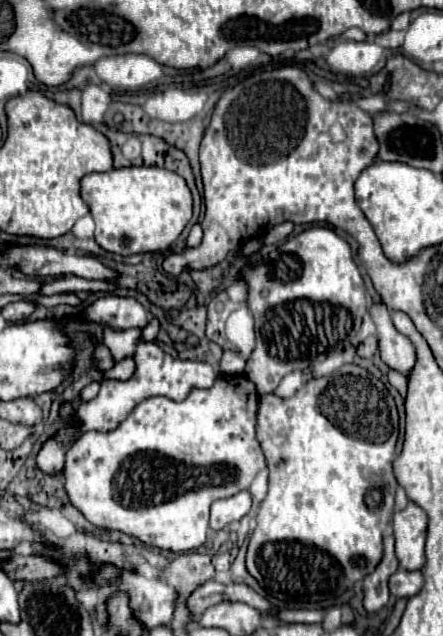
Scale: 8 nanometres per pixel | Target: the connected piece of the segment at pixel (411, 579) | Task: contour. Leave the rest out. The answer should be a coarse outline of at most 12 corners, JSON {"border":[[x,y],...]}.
{"border":[[400,568],[390,578],[390,594],[412,598],[422,590],[420,570]]}

